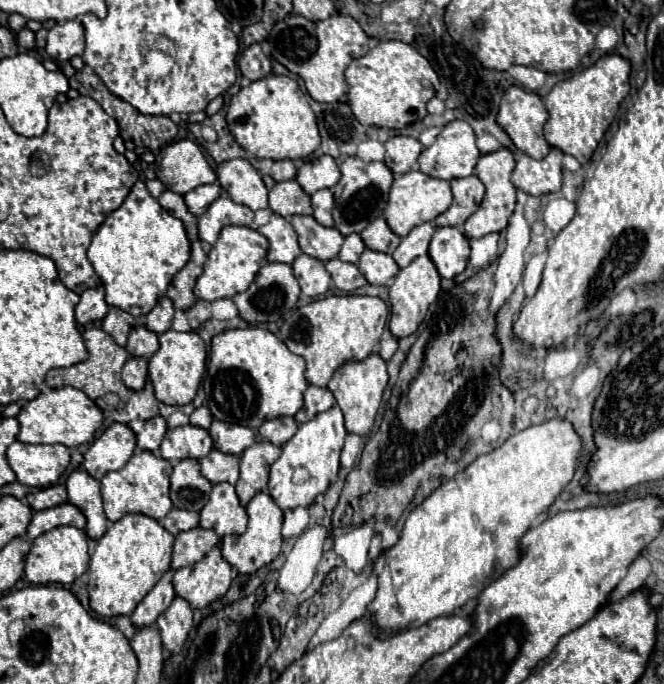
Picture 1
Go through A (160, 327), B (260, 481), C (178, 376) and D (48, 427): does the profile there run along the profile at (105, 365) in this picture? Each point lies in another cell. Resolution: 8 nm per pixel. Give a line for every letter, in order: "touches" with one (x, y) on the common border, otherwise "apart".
A: apart
B: apart
C: apart
D: touches (82, 392)

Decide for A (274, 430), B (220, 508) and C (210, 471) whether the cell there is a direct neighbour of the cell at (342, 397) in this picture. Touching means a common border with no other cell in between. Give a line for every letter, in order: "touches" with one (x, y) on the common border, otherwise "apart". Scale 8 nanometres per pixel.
A: apart
B: apart
C: apart

